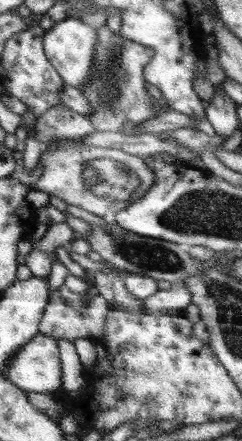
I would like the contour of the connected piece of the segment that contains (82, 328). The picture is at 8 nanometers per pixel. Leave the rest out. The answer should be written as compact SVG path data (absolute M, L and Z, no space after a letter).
M90 292L86 298L87 309L79 312L69 303L51 297L49 307L45 307L45 319L41 318L41 334L53 338L74 341L79 338L105 338L106 317L111 307L103 295Z

